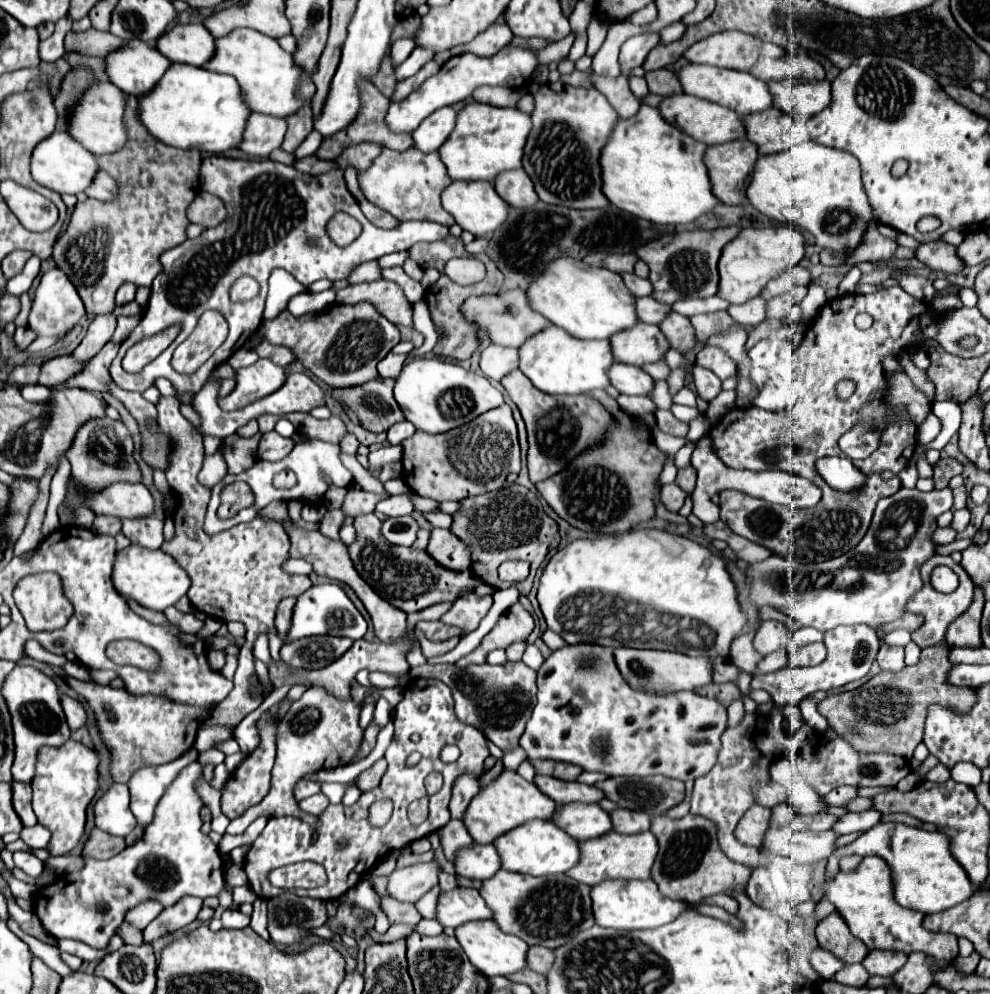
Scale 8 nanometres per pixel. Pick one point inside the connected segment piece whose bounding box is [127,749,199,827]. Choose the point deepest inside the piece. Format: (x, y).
(147, 786)

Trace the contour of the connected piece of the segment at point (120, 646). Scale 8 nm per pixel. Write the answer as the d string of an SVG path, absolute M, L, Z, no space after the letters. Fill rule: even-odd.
M113 641L107 653L113 663L135 665L139 669L157 669L161 663L161 657L157 653L135 641Z

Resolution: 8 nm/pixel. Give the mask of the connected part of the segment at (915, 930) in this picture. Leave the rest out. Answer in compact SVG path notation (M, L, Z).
M865 857L853 873L837 873L831 883L825 883L825 897L837 907L847 921L851 933L861 939L869 949L897 949L903 953L929 953L937 959L953 961L959 955L957 937L951 933L931 933L923 927L925 913L905 909L895 901L895 885L891 867L881 857Z

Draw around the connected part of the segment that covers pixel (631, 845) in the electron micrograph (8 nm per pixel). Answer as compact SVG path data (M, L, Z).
M607 833L605 837L597 837L593 841L583 841L581 845L581 865L571 869L567 875L585 885L597 885L607 879L651 879L651 869L659 851L659 843L653 833L635 833L635 835L621 835L621 833Z

